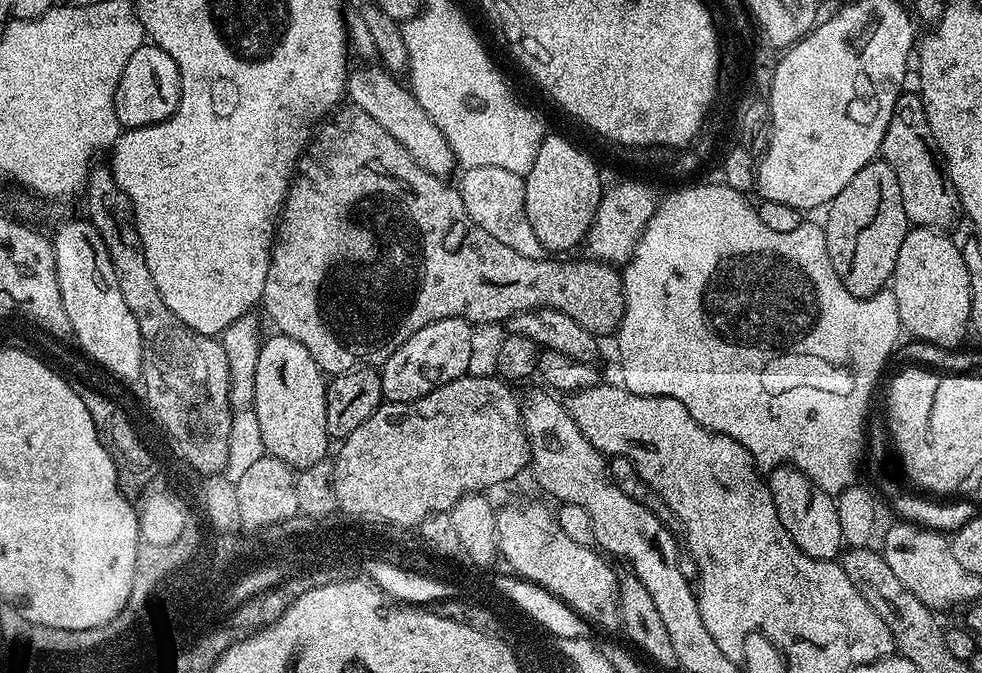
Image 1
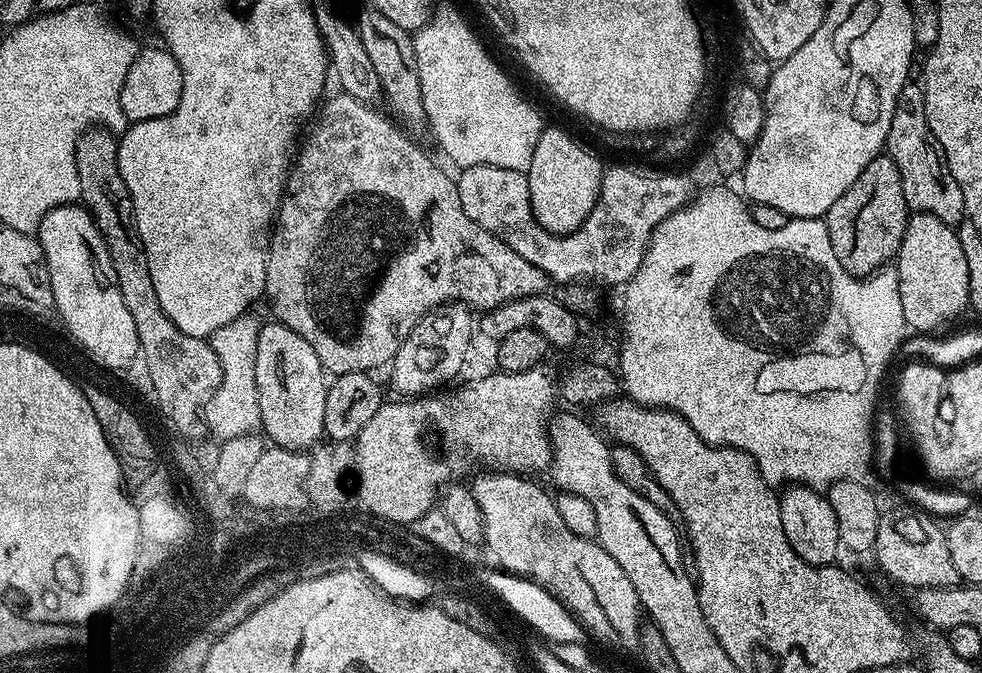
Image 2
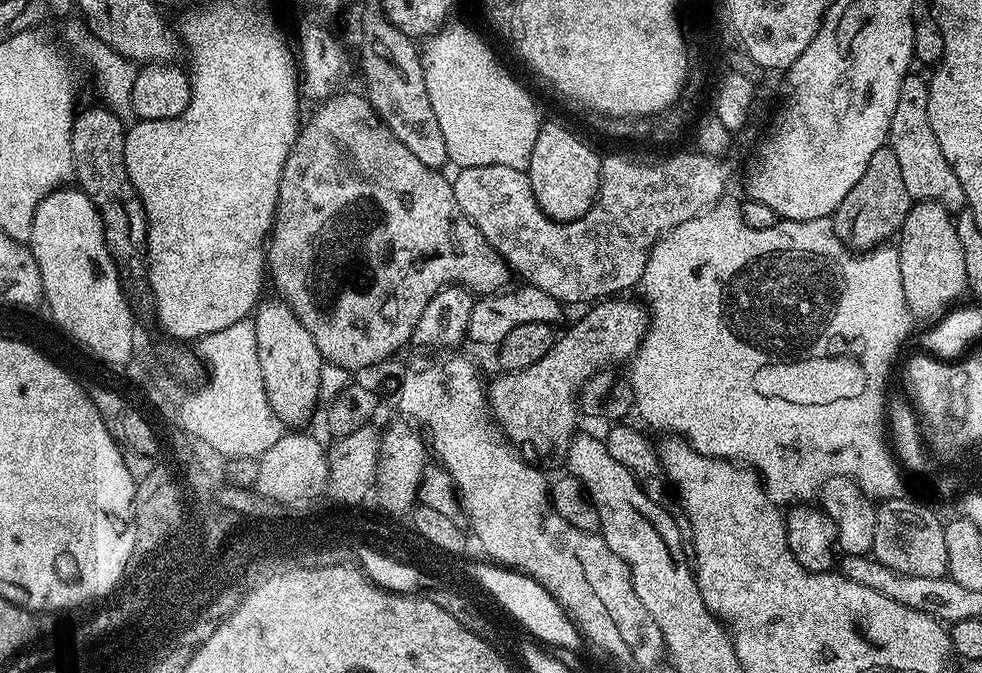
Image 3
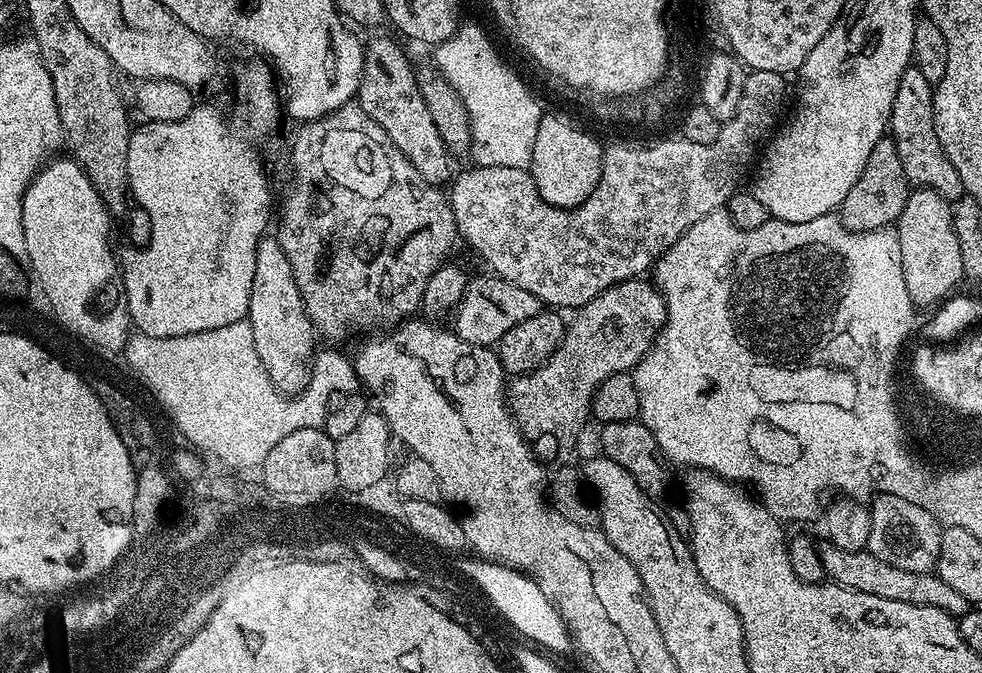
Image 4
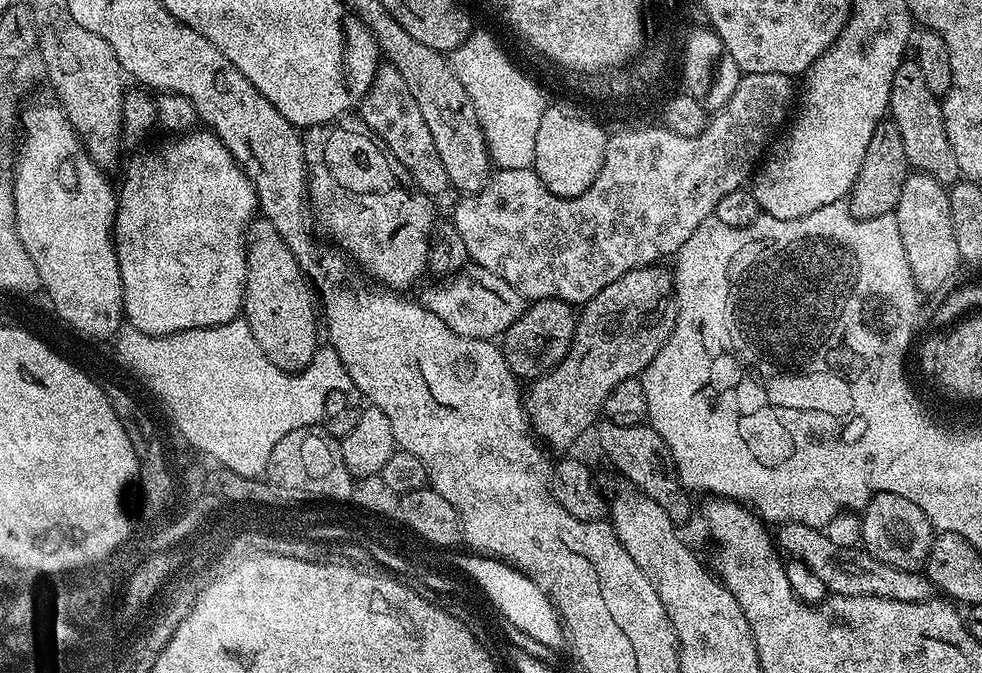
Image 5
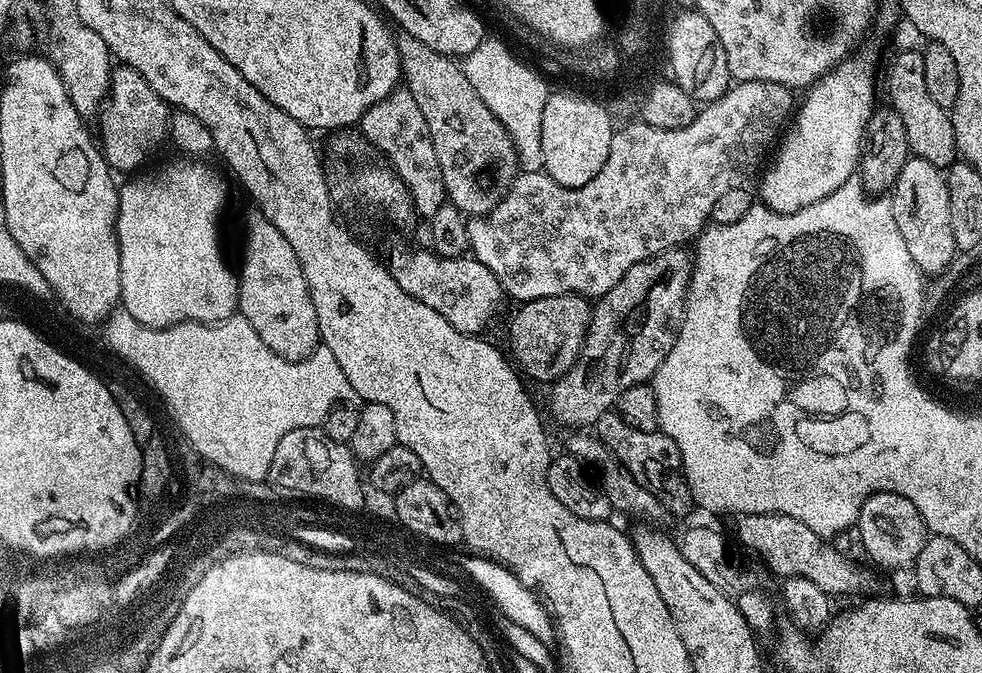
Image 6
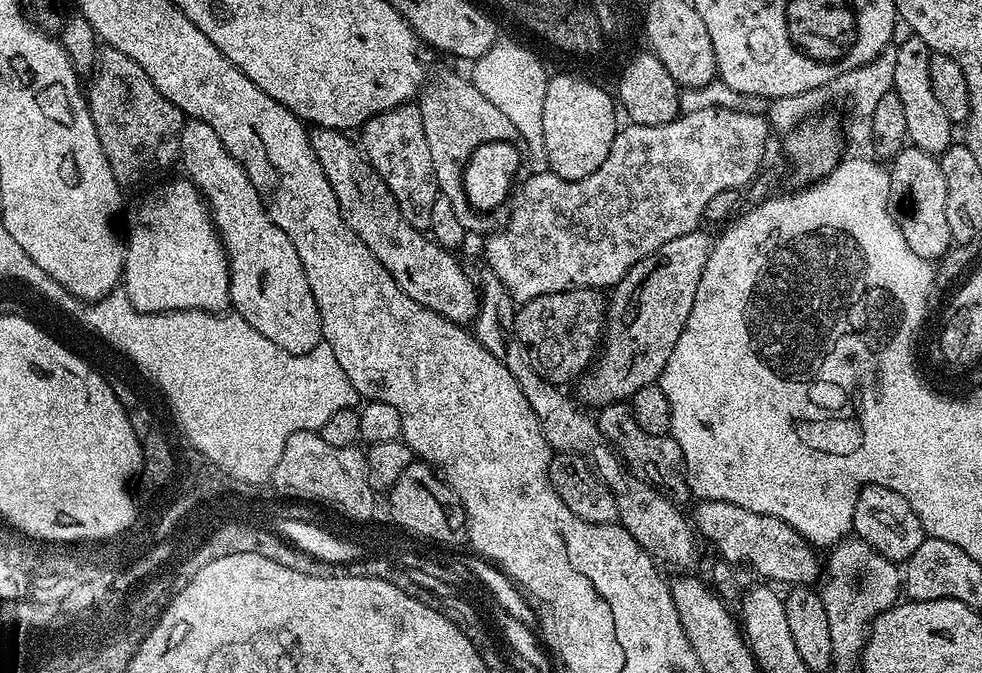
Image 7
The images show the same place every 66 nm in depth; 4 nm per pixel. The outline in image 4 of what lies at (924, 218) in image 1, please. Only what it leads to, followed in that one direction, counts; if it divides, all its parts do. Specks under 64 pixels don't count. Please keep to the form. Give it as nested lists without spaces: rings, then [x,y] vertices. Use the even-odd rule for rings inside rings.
[[[909,66],[902,74],[902,82],[898,82],[898,94],[894,94],[890,135],[898,146],[898,154],[902,157],[902,170],[906,170],[909,185],[916,188],[929,188],[949,202],[955,202],[965,195],[962,178],[958,178],[958,170],[954,170],[954,162],[946,158],[946,150],[942,150],[942,142],[938,142],[938,134],[934,130],[934,85],[926,82],[922,70]]]

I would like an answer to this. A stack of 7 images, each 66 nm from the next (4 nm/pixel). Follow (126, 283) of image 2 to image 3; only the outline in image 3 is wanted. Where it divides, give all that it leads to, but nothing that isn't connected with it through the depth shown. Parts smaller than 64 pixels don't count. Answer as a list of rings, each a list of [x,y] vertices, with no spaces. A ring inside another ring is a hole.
[[[80,108],[72,123],[72,137],[70,138],[70,150],[72,151],[72,171],[75,183],[80,191],[84,192],[94,202],[94,206],[100,215],[100,221],[104,227],[104,241],[108,252],[116,262],[116,267],[126,270],[134,279],[143,281],[146,276],[145,269],[136,261],[136,244],[132,241],[132,204],[137,203],[138,197],[134,186],[130,182],[130,174],[126,170],[126,154],[124,153],[124,134],[126,124],[123,119],[113,114],[111,108]]]

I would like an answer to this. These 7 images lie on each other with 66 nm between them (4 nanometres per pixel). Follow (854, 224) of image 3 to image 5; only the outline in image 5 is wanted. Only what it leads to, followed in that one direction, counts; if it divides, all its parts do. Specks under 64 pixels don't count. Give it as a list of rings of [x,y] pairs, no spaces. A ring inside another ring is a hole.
[[[885,118],[878,126],[874,126],[874,135],[866,146],[866,158],[862,158],[862,170],[858,170],[858,178],[846,203],[859,220],[895,213],[898,198],[902,198],[902,186],[909,174],[906,150],[902,146],[902,133],[891,118]]]

